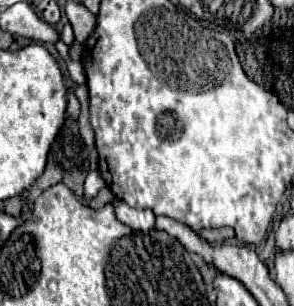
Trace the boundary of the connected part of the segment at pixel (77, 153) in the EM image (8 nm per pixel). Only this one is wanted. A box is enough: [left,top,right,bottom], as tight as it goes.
[37,117,89,203]

